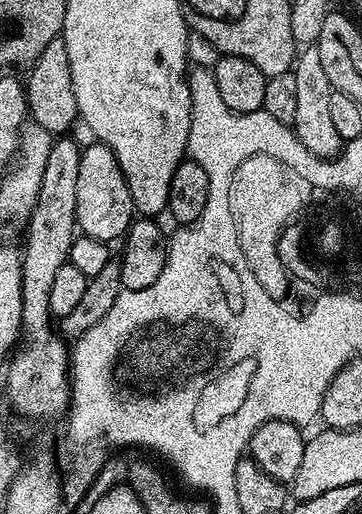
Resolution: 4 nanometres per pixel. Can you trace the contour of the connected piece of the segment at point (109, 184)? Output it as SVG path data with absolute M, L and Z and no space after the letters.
M100 142L86 143L79 158L79 183L75 193L75 214L82 236L99 238L106 242L120 241L135 219L131 190L127 190L127 178L109 147Z

